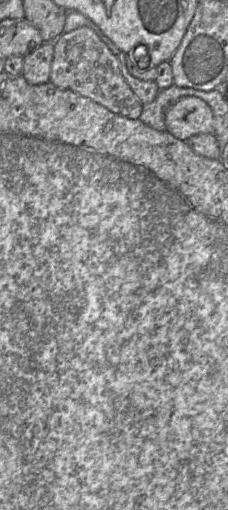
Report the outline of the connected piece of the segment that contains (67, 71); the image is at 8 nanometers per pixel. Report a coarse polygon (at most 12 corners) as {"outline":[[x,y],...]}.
{"outline":[[88,27],[54,41],[50,82],[138,119],[117,56]]}

